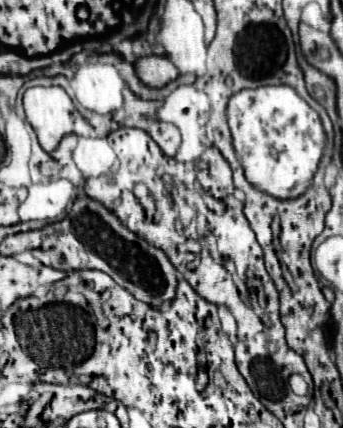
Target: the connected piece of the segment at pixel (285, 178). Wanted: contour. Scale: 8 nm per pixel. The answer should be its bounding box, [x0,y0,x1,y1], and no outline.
[227,86,325,200]

